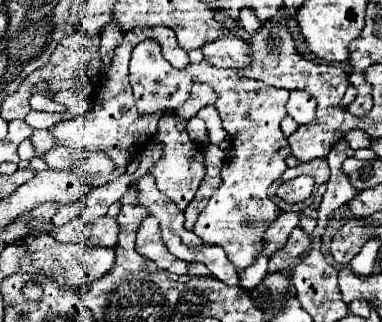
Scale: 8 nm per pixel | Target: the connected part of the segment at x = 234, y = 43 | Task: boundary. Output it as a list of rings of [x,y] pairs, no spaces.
[[[223,35],[223,39],[203,45],[201,51],[203,59],[215,67],[245,67],[251,63],[249,47],[235,35]]]

